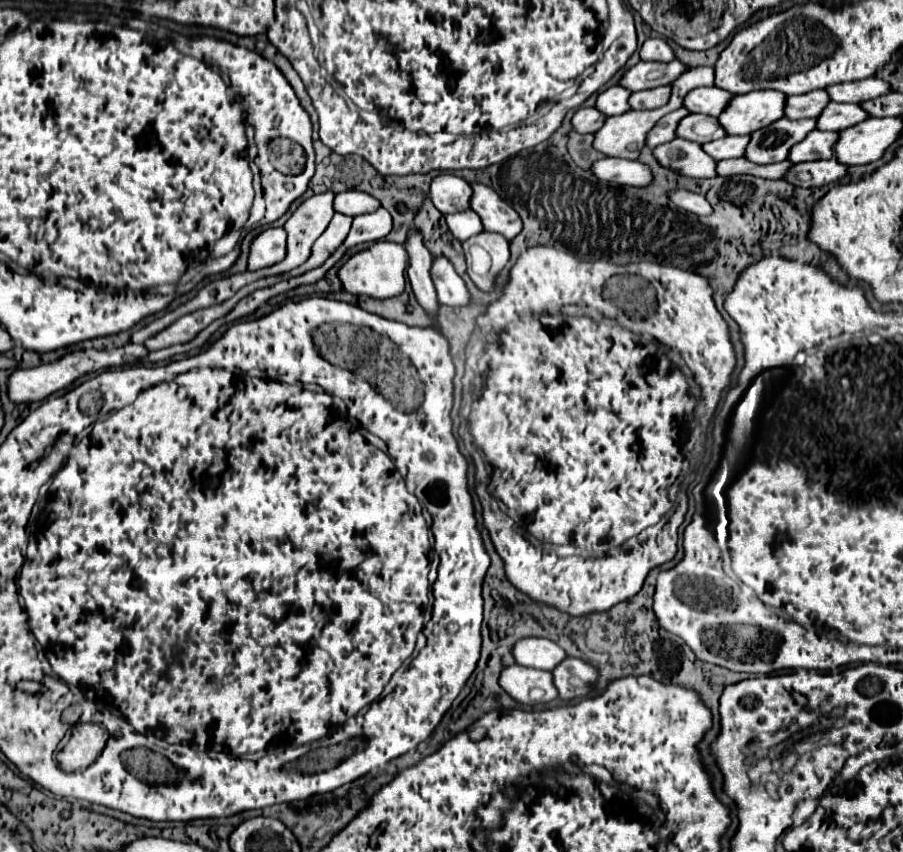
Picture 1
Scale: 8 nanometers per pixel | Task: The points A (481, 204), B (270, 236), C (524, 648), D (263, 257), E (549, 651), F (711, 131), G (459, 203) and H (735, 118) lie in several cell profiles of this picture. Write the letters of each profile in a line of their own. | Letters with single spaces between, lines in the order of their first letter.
A
B D
C E
F
G
H

